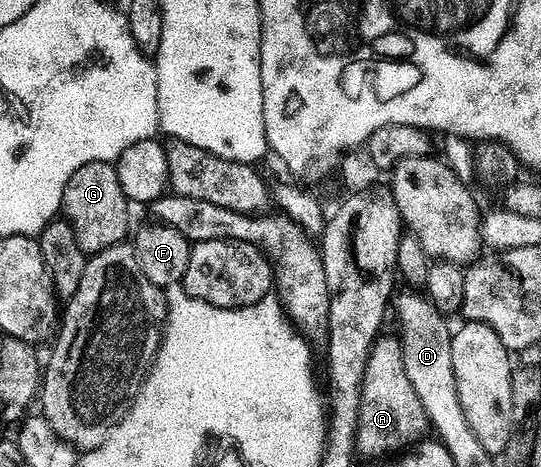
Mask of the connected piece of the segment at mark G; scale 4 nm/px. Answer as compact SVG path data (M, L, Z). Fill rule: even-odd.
M108 161L84 163L80 171L72 171L68 183L60 189L60 209L72 231L76 231L76 243L80 243L88 255L104 251L104 247L123 244L131 232L132 205L120 187L117 168Z

